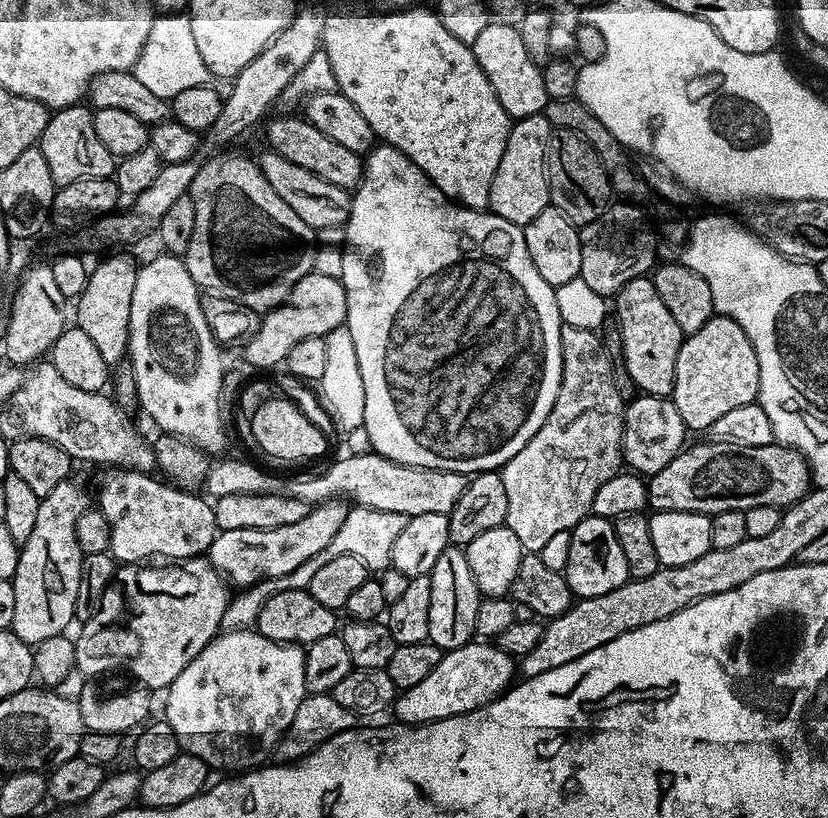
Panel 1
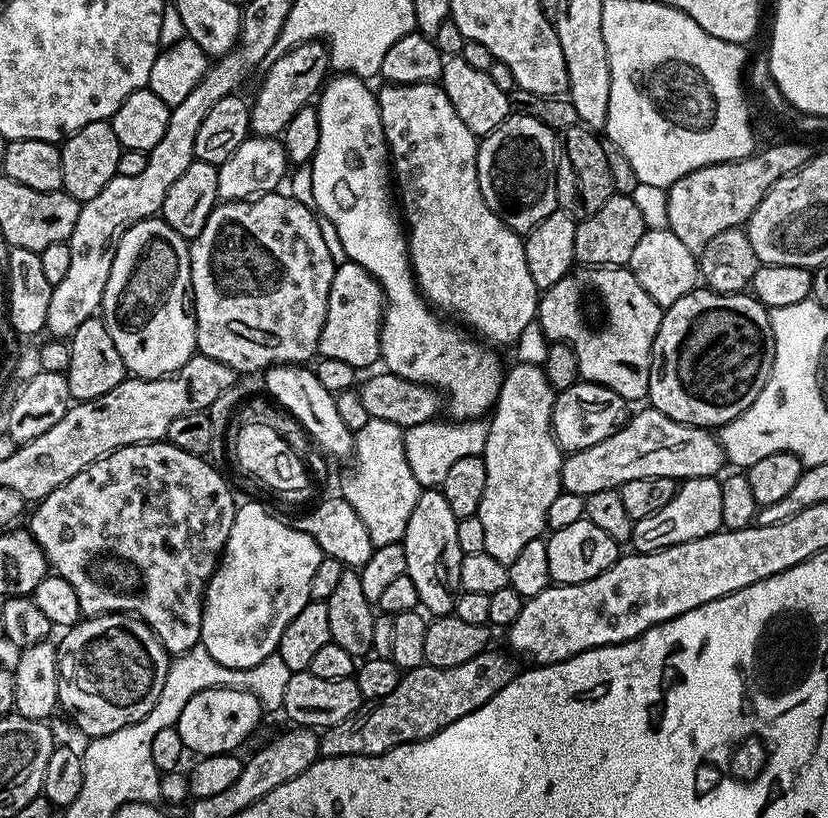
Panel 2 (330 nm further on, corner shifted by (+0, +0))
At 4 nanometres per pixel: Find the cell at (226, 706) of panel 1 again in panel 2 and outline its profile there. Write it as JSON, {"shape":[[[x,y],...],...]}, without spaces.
{"shape":[[[207,688],[186,702],[186,710],[182,710],[175,728],[182,734],[182,742],[189,753],[196,752],[197,757],[227,756],[240,750],[236,748],[251,738],[252,731],[260,724],[260,712],[260,700],[246,690]]]}

